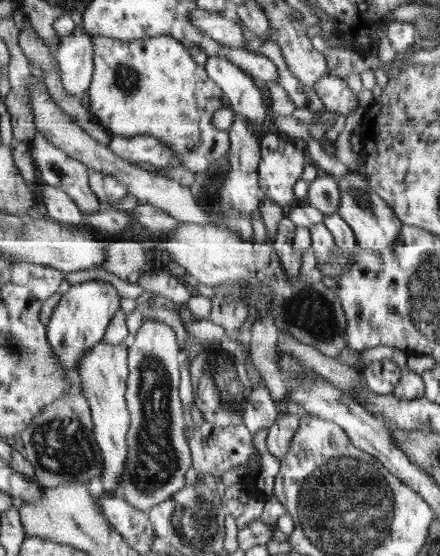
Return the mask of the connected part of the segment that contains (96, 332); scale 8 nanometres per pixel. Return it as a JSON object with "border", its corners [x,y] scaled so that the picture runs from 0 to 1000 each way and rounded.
{"border":[[[230,504],[170,511],[141,531],[109,585],[109,608],[134,649],[141,649],[145,662],[159,673],[175,671],[173,660],[193,642],[193,633],[211,628],[211,622],[236,610],[243,590],[273,556],[275,534],[266,520],[252,509]]]}

